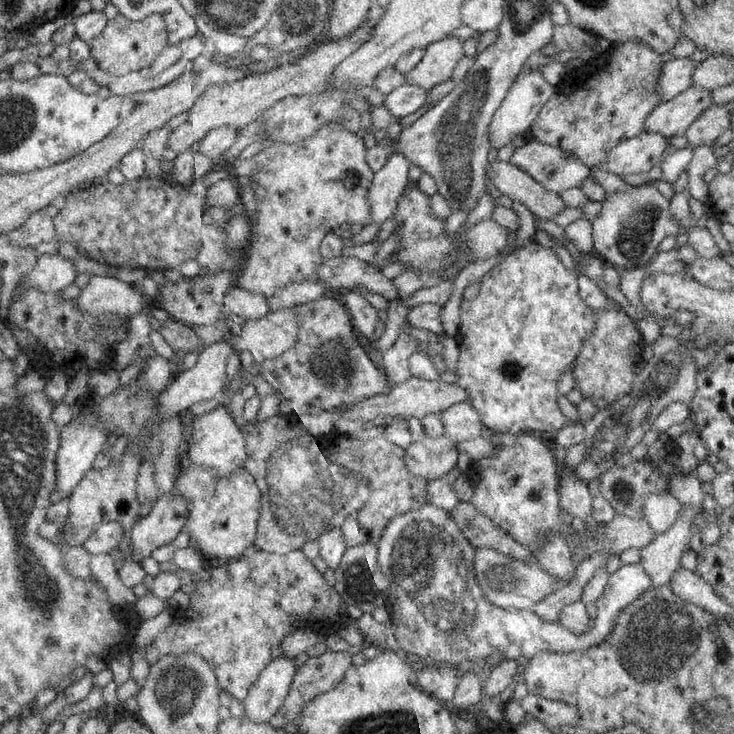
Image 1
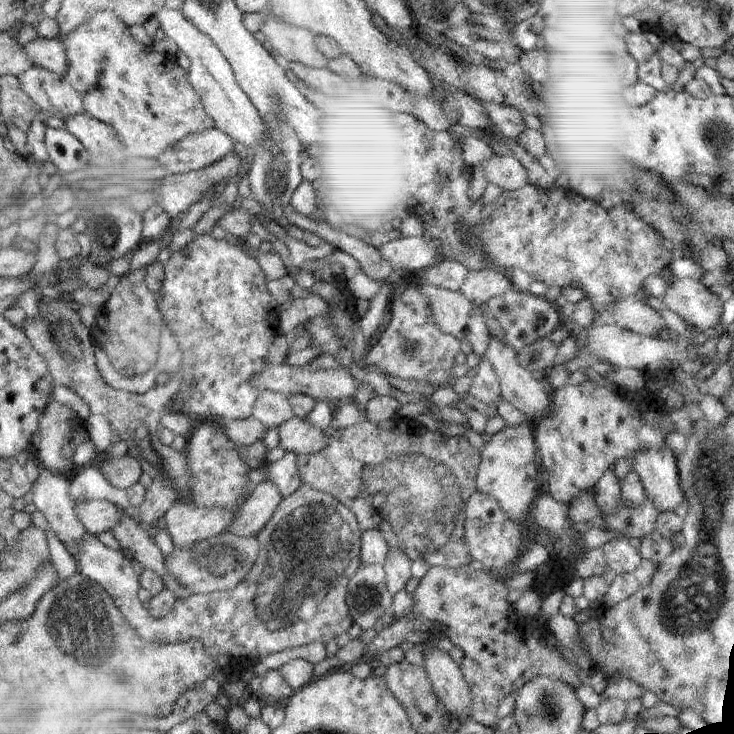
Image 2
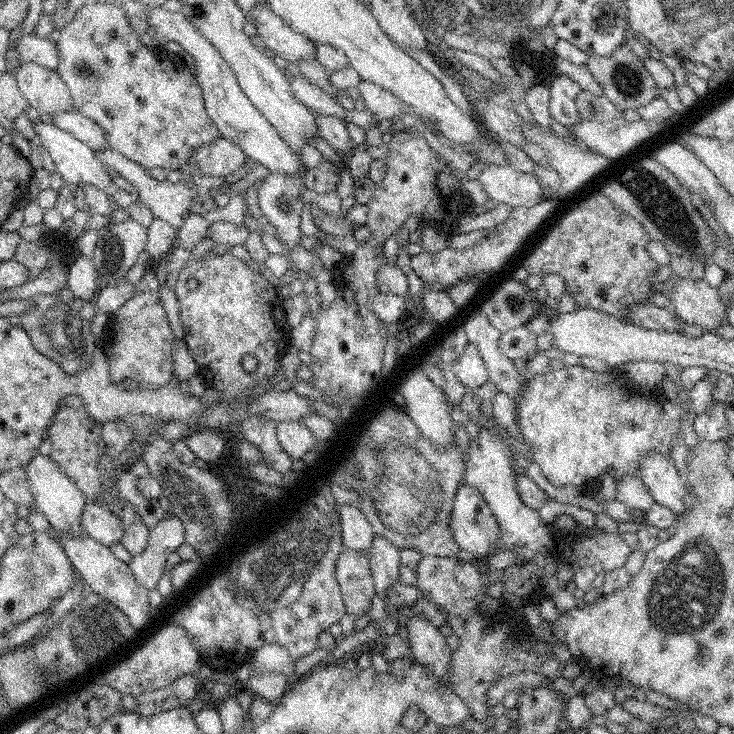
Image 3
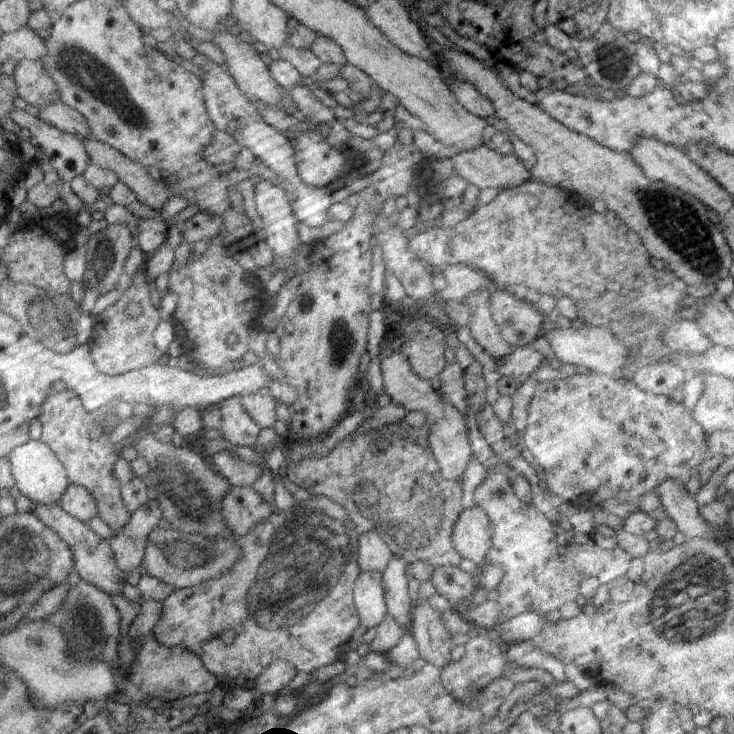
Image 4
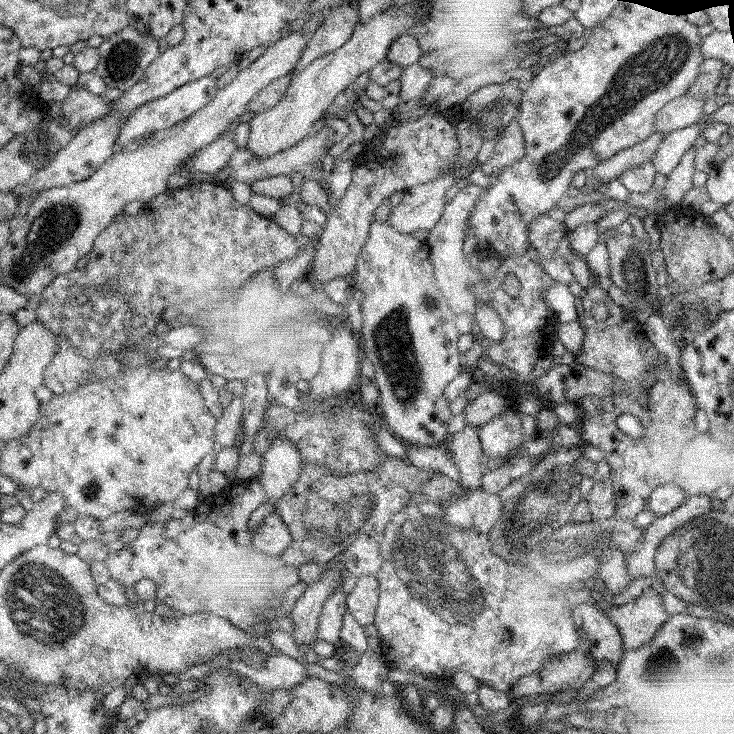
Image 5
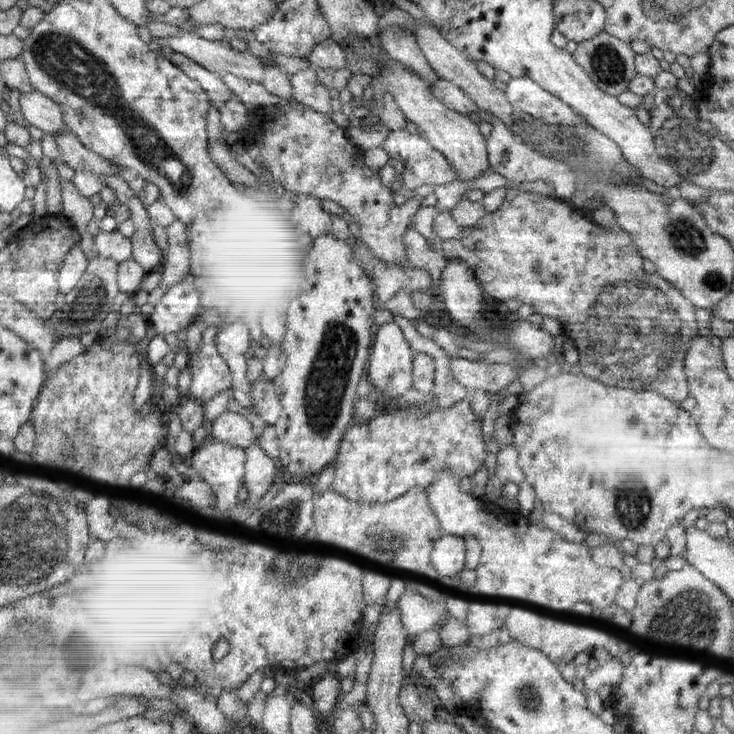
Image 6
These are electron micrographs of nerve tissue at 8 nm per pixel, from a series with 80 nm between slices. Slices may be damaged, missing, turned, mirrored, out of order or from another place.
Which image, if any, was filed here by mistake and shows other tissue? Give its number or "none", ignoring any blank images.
none

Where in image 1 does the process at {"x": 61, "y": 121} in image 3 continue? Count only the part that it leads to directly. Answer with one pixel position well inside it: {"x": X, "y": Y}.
{"x": 635, "y": 156}

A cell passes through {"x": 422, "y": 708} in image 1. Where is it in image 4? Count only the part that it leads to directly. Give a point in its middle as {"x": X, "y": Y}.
{"x": 350, "y": 720}

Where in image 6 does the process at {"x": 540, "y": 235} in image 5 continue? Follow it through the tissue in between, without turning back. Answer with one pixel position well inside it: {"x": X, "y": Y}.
{"x": 177, "y": 261}

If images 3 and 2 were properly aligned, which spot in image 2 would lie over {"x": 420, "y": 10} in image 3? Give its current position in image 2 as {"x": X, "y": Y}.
{"x": 413, "y": 2}

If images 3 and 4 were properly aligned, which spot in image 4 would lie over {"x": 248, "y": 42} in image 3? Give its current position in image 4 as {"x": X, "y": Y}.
{"x": 242, "y": 35}

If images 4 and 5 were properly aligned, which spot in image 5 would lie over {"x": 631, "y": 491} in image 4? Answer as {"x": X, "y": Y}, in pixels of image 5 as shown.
{"x": 102, "y": 491}

